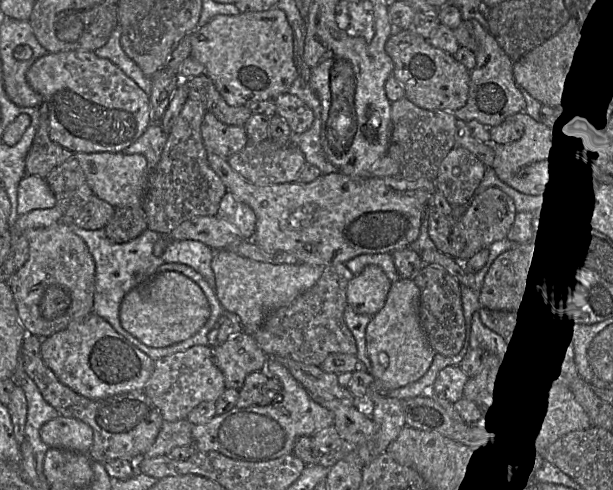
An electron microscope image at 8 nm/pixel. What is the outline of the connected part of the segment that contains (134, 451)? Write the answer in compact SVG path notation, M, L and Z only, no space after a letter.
M27 334L21 346L21 360L26 374L34 381L44 400L60 416L75 418L93 429L93 445L88 452L92 460L106 463L115 459L137 460L155 442L164 419L144 391L131 391L104 399L91 400L64 385L49 369L41 356L41 338Z

